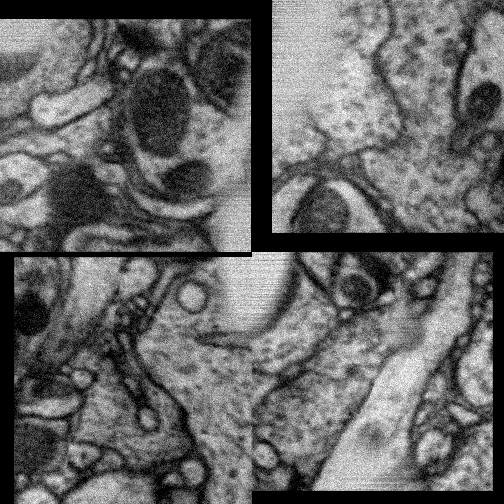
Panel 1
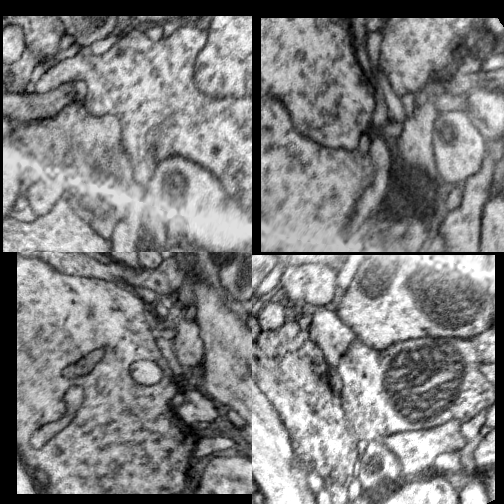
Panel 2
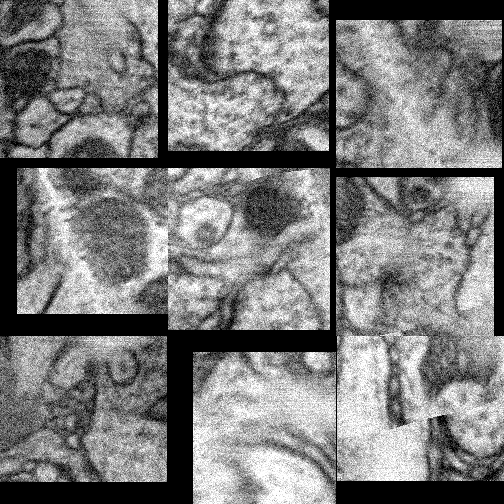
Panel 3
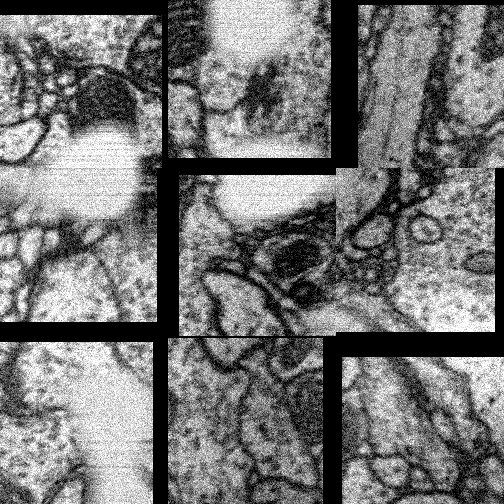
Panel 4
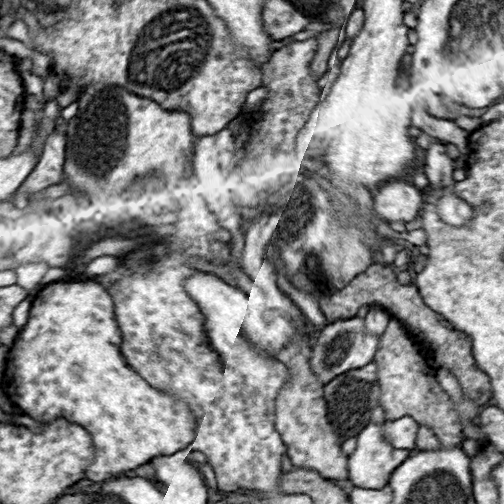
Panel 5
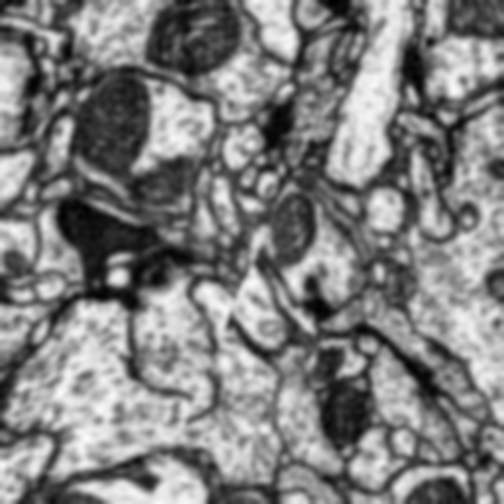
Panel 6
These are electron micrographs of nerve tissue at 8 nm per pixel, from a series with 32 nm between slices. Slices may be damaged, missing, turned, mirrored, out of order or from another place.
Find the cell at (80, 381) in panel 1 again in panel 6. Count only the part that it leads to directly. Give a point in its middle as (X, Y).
(367, 343)

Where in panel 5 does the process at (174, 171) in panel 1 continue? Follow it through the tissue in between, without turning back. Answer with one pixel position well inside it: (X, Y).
(127, 153)

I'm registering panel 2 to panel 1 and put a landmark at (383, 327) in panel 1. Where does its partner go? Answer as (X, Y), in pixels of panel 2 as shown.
(335, 473)

